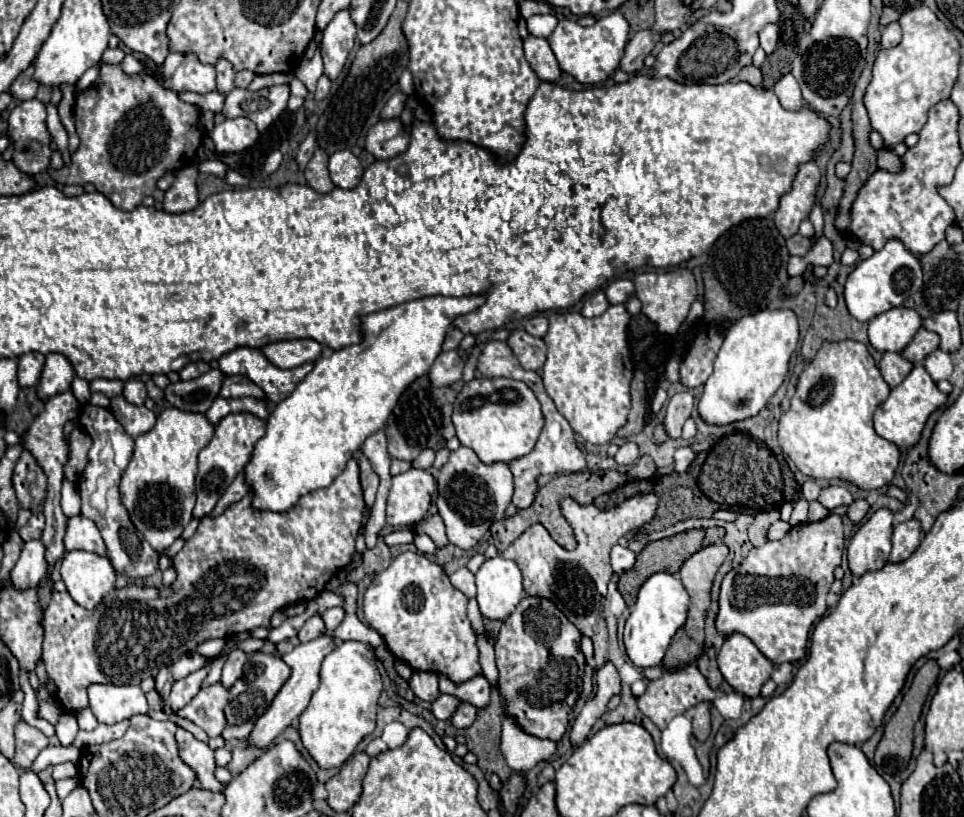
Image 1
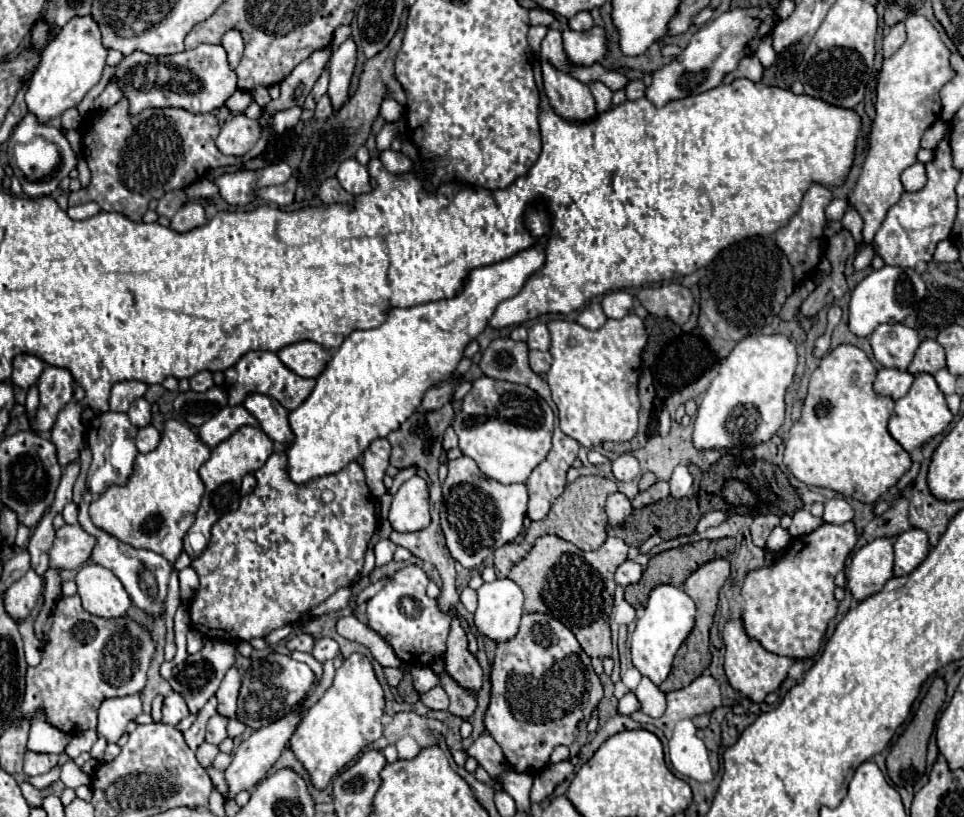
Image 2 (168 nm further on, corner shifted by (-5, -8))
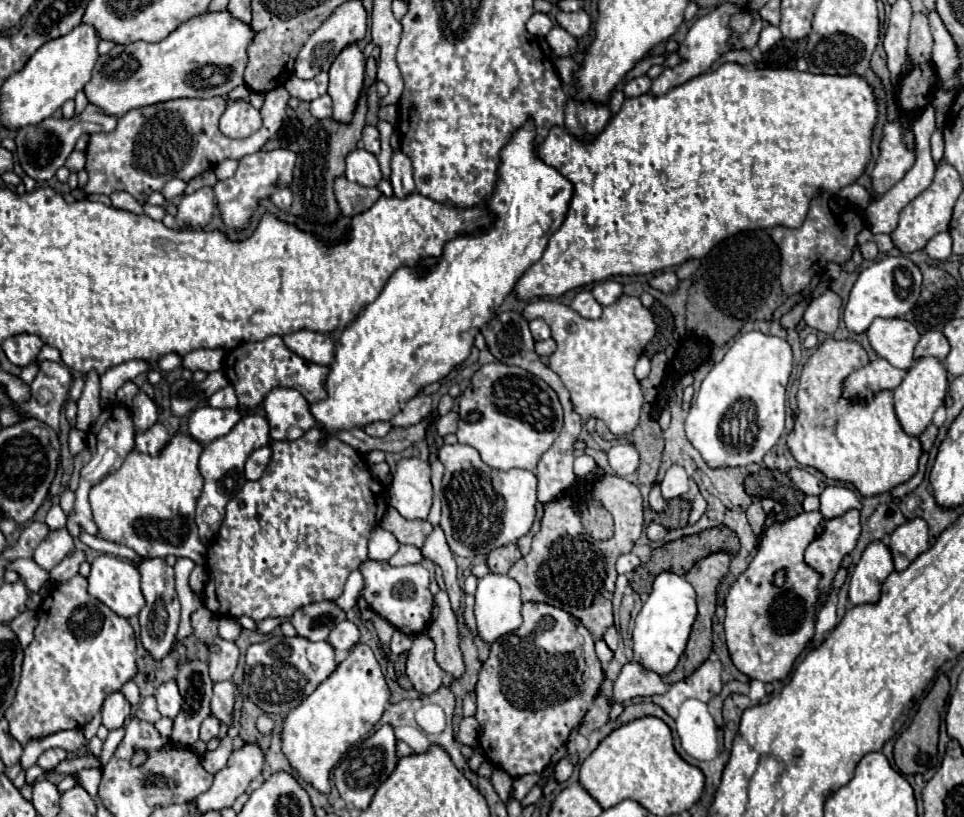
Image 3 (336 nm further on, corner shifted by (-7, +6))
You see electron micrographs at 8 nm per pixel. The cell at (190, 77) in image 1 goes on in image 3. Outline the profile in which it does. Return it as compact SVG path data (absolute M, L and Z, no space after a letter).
M227 10L223 12L203 12L181 24L173 30L165 40L149 44L149 42L133 42L125 46L113 46L109 54L99 56L95 62L91 80L83 88L89 104L95 104L101 112L109 116L123 116L133 108L143 108L175 98L213 98L213 96L227 96L233 88L243 84L243 70L247 66L247 48L255 38L255 30L243 20L235 20Z

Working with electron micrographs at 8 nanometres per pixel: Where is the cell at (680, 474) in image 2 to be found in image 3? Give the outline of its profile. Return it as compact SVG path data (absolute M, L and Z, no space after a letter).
M671 466L665 474L665 478L661 480L659 484L661 488L661 496L665 500L673 500L673 498L679 498L683 496L687 490L689 490L689 478L685 474L685 470L681 466Z

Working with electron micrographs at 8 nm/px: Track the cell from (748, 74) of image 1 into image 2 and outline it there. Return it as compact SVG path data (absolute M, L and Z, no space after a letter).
M747 56L739 62L739 68L733 74L725 76L725 82L737 80L737 78L747 78L751 82L761 82L761 76L763 76L763 66L757 60L757 56Z

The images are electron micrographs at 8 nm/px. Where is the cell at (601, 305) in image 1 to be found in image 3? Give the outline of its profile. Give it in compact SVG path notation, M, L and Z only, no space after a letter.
M579 292L579 294L573 298L571 308L573 308L577 314L581 314L583 318L595 320L595 318L601 316L601 306L599 306L599 302L591 296L591 292Z

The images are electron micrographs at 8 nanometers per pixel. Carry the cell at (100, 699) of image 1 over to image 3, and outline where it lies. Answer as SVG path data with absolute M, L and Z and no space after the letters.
M113 692L103 702L103 726L107 730L117 730L125 726L127 718L131 714L131 704L125 700L121 692Z

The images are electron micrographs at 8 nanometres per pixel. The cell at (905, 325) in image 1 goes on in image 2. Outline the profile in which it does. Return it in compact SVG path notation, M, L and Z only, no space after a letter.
M881 324L871 336L871 348L877 362L885 368L907 370L919 346L919 334L905 324Z

